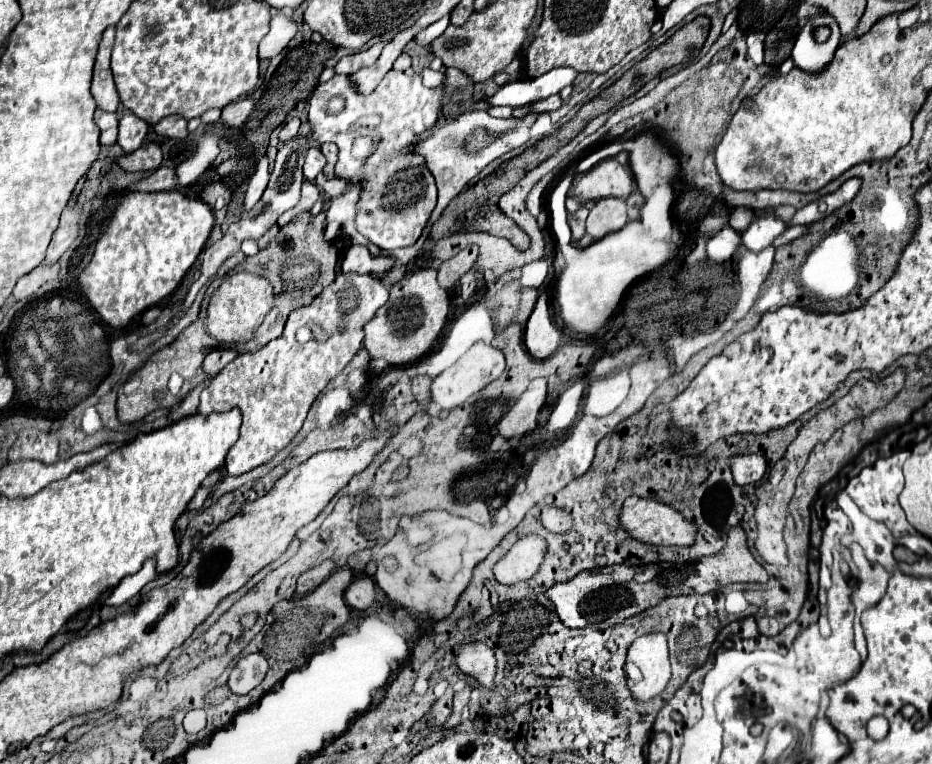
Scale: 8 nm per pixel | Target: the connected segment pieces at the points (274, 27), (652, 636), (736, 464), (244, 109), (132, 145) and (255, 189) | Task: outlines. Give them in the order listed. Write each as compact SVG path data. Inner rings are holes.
M282 13L272 17L268 35L260 41L260 59L276 57L296 35L296 23Z
M648 633L638 637L628 649L628 661L634 663L644 677L642 683L632 683L628 679L634 701L646 703L666 689L670 681L670 661L664 633Z
M738 455L732 459L732 475L737 485L745 486L759 482L766 471L762 455Z
M244 97L236 103L230 103L222 109L222 121L228 123L230 127L240 127L248 119L248 113L252 113L252 107L254 107L254 103L248 97Z
M126 113L120 119L120 133L118 133L118 145L124 149L124 153L132 153L136 151L148 131L148 123L140 117L136 117L134 113Z
M262 157L257 162L256 173L252 175L252 179L248 183L248 189L244 193L244 203L242 203L244 213L248 213L258 203L258 199L262 197L266 185L268 185L268 157Z

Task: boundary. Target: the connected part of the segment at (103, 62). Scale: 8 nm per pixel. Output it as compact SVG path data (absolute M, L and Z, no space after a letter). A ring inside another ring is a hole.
M108 27L104 31L104 37L102 37L100 49L98 49L98 57L96 57L96 65L94 65L94 79L92 79L92 95L98 103L98 107L104 111L116 111L120 105L116 85L112 79L112 71L110 71L114 33L116 33L116 27Z

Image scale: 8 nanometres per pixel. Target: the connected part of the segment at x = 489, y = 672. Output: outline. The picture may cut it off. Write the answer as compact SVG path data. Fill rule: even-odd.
M472 643L460 647L456 665L466 673L478 679L486 689L494 689L496 677L496 659L494 651L482 643Z

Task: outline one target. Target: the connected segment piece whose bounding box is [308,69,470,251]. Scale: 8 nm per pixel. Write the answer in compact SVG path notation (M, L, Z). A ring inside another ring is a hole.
M446 69L446 79L442 89L428 89L422 85L422 77L420 75L406 75L400 71L388 71L386 79L382 79L382 83L378 85L378 89L370 95L360 95L358 91L354 91L354 85L350 83L348 75L334 75L328 83L322 83L314 89L314 93L308 99L308 117L310 117L310 125L312 125L312 139L318 143L336 143L340 149L340 157L336 163L336 177L342 179L360 179L364 185L364 193L358 205L358 223L364 227L358 227L358 231L372 241L374 245L378 245L384 251L392 251L392 249L400 249L400 247L410 247L418 241L418 237L422 235L430 213L436 207L436 185L434 185L434 177L432 173L424 167L424 159L418 155L412 155L410 147L416 143L418 135L424 133L426 129L430 129L436 119L438 119L438 111L444 103L446 97L452 97L458 89L466 89L468 87L468 75L464 75L458 69ZM340 96L344 100L344 108L338 115L330 117L327 113L329 101ZM358 137L368 137L374 145L372 153L368 155L368 159L354 159L352 157L352 145Z

